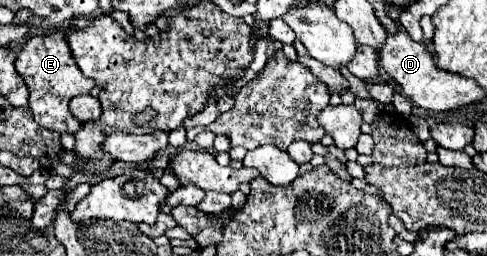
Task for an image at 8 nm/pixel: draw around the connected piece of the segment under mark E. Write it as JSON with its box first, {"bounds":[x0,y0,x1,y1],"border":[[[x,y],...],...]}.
{"bounds":[16,18,96,134],"border":[[[72,18],[68,22],[66,28],[62,30],[54,30],[42,36],[32,36],[24,48],[18,52],[16,56],[16,70],[20,72],[20,76],[24,78],[28,90],[30,90],[30,110],[34,120],[50,130],[56,132],[68,132],[68,134],[76,134],[80,130],[82,124],[68,114],[68,102],[74,96],[80,94],[88,94],[96,82],[92,78],[86,78],[80,68],[76,68],[76,62],[72,60],[72,50],[68,48],[68,32],[74,32],[74,28],[86,28],[86,24],[90,24],[90,20],[94,18]]]}

